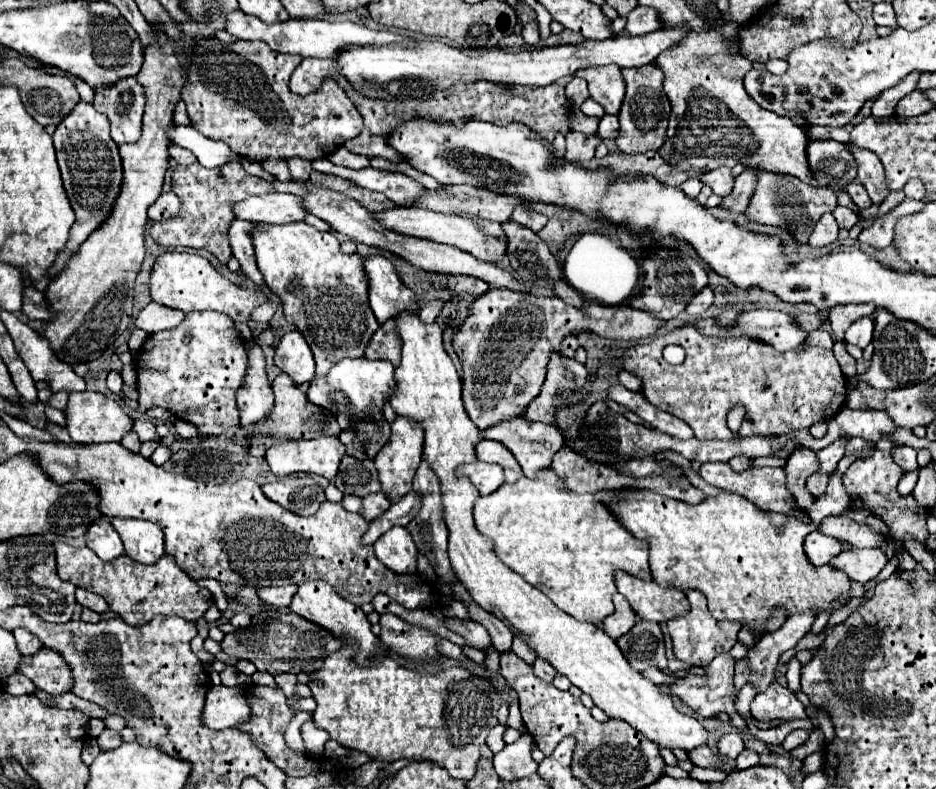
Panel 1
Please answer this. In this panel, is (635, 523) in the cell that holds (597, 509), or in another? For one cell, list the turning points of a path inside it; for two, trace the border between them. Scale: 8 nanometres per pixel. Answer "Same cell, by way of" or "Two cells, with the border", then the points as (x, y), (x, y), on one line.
Two cells, with the border (612, 498), (608, 501), (608, 507), (615, 513), (616, 519), (619, 519), (619, 522), (633, 536), (636, 536), (636, 539), (648, 540), (650, 547)

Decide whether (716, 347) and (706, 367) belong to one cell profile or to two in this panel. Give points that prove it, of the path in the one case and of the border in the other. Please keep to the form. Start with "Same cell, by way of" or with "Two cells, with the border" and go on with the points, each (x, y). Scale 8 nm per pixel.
Same cell, by way of (717, 361)

